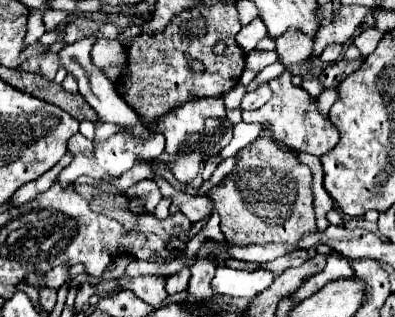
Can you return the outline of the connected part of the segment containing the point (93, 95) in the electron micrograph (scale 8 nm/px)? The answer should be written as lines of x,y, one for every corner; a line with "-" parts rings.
88,36
88,38
82,38
80,42
74,42
70,46
64,46
62,52
58,54
60,56
60,62
64,68
68,68
68,72
78,80
78,86
80,86
80,94
86,98
86,102
96,110
98,118
102,122
114,122
114,124
120,124
124,126
122,132
126,134
134,134
134,136
140,136
140,138
146,138
150,134
148,128
144,128
136,116
136,112
122,100
122,96
118,94
114,82
110,78
104,76
102,70
96,70
96,66
90,62
90,50
92,50
92,44
96,42
98,38
96,36

